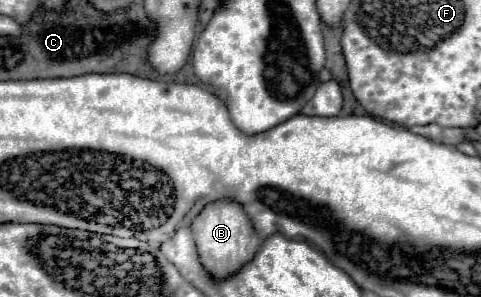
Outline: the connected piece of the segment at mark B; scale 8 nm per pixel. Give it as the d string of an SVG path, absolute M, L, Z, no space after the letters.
M219 199L219 201L207 203L193 219L191 231L195 235L199 257L205 269L215 279L223 279L235 273L237 269L241 269L241 265L245 265L261 245L261 237L257 235L251 219L245 215L245 209L241 207L241 203L233 199Z

